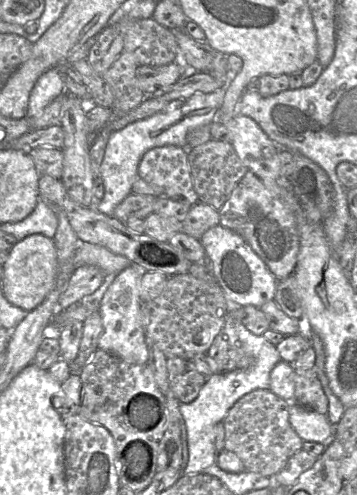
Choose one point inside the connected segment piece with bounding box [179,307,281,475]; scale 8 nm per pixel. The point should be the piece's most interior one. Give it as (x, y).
(221, 391)

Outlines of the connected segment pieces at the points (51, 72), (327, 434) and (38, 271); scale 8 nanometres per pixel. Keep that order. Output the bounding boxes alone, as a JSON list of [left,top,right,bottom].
[[28,68,65,118],[289,403,335,449],[1,234,57,312]]

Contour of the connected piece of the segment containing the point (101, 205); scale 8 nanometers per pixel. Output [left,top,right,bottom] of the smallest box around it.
[93,94,215,216]

